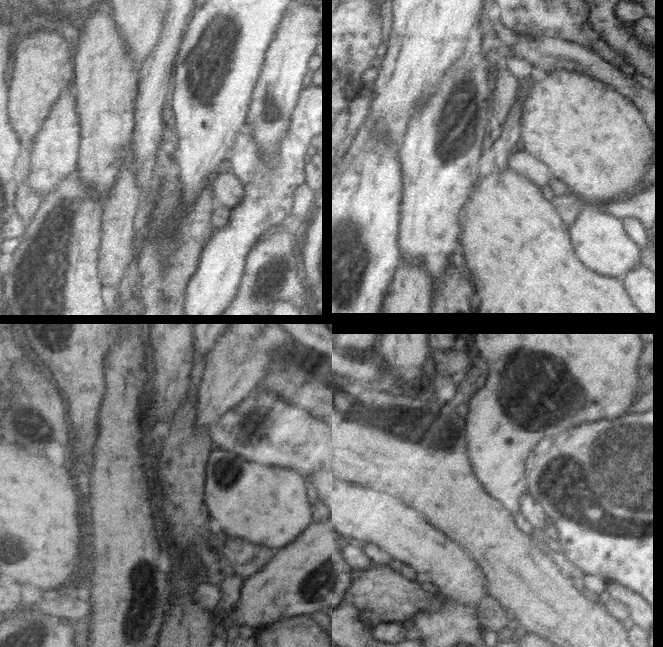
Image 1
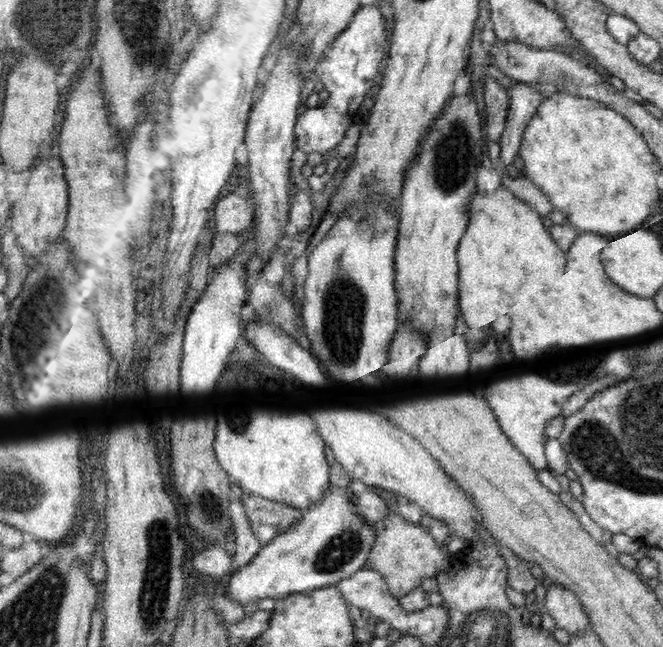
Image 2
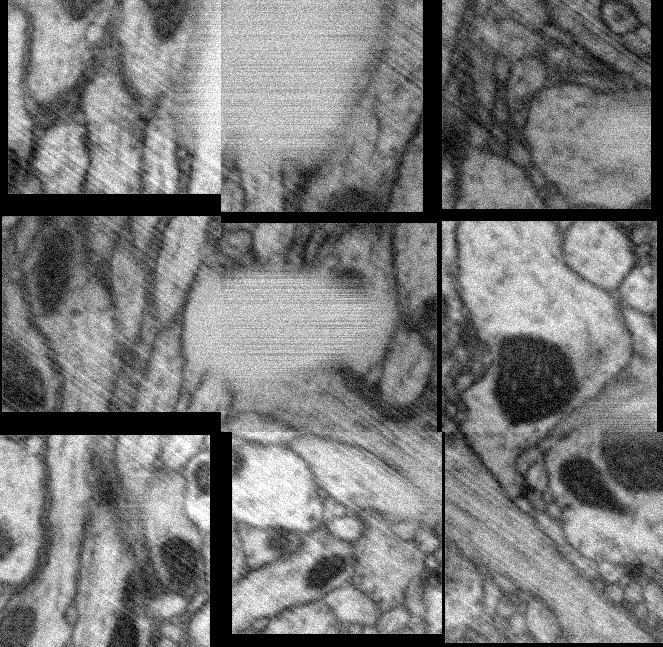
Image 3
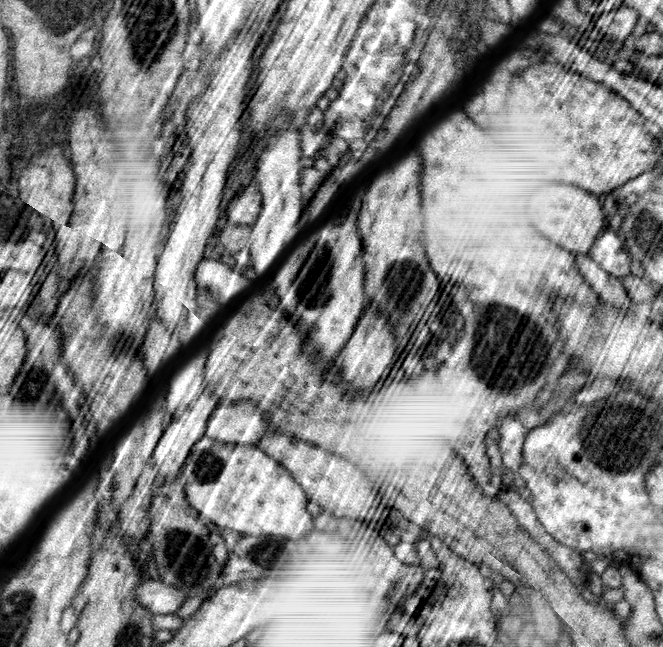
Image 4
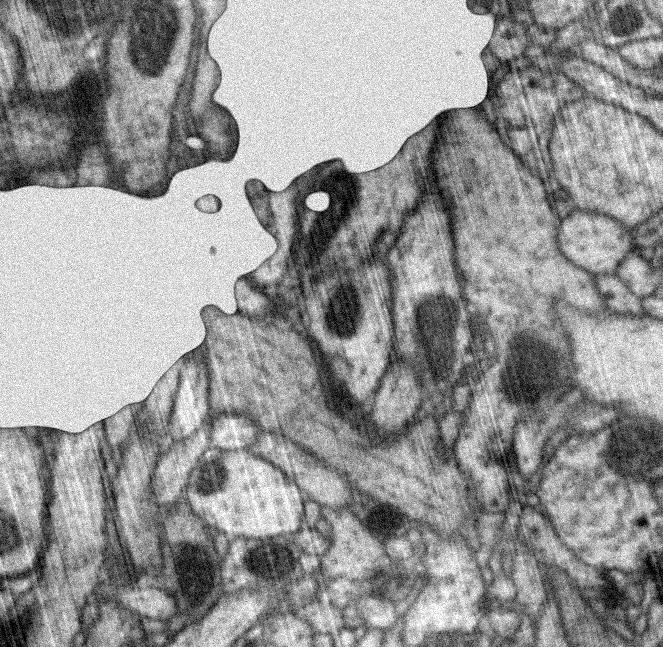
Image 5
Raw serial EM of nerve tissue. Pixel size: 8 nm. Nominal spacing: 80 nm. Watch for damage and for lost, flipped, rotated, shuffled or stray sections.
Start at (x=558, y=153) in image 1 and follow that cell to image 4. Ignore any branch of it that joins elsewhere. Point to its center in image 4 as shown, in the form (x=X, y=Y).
(x=579, y=134)

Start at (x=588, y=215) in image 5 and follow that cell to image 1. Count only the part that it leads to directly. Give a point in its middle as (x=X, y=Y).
(x=597, y=238)

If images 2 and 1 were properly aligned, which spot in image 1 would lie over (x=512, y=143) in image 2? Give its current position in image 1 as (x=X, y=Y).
(x=514, y=118)

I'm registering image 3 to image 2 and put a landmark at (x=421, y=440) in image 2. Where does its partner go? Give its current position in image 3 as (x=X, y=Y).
(x=415, y=471)

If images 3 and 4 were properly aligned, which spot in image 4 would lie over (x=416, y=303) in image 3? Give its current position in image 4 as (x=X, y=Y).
(x=387, y=267)

